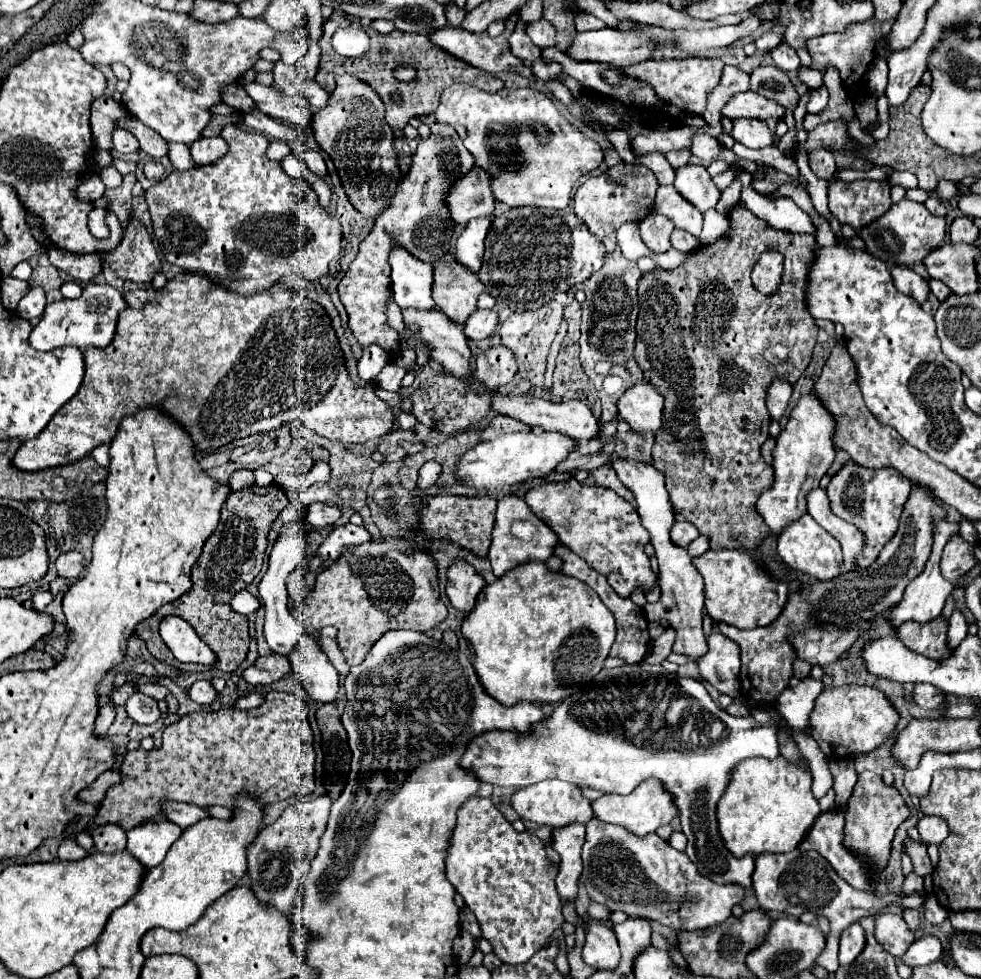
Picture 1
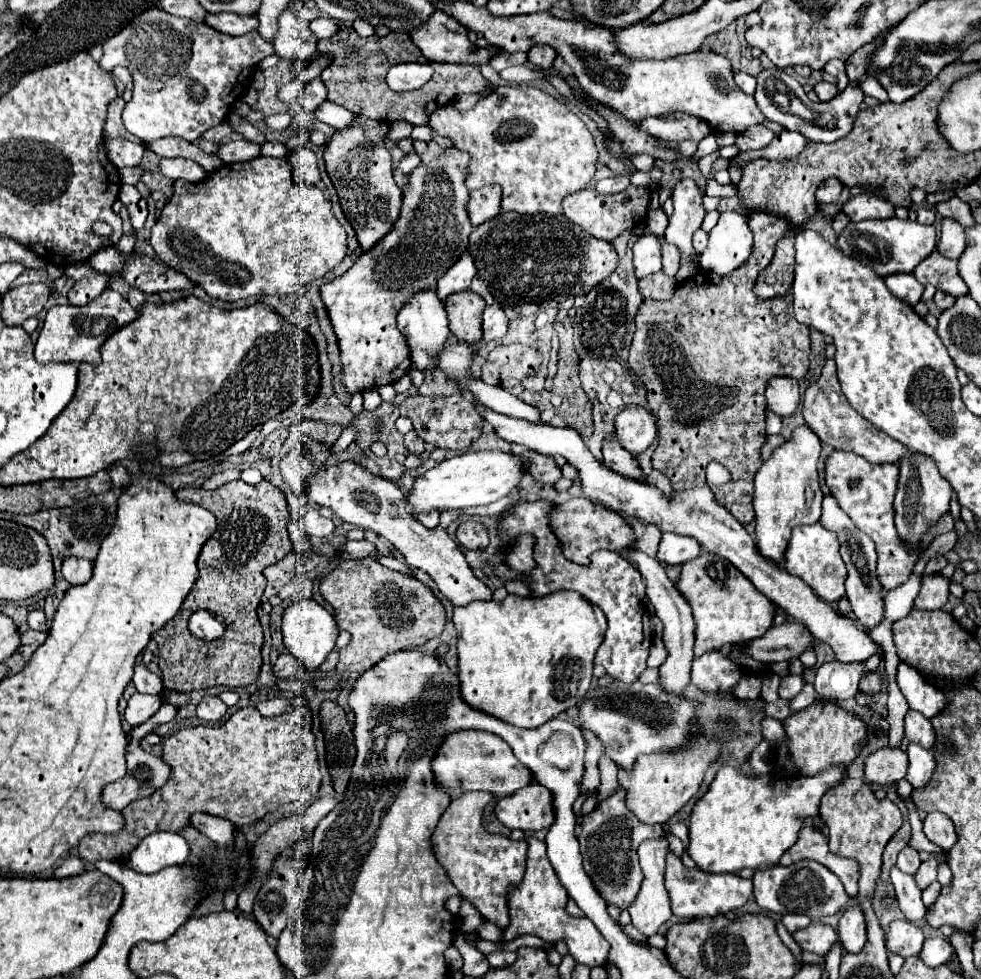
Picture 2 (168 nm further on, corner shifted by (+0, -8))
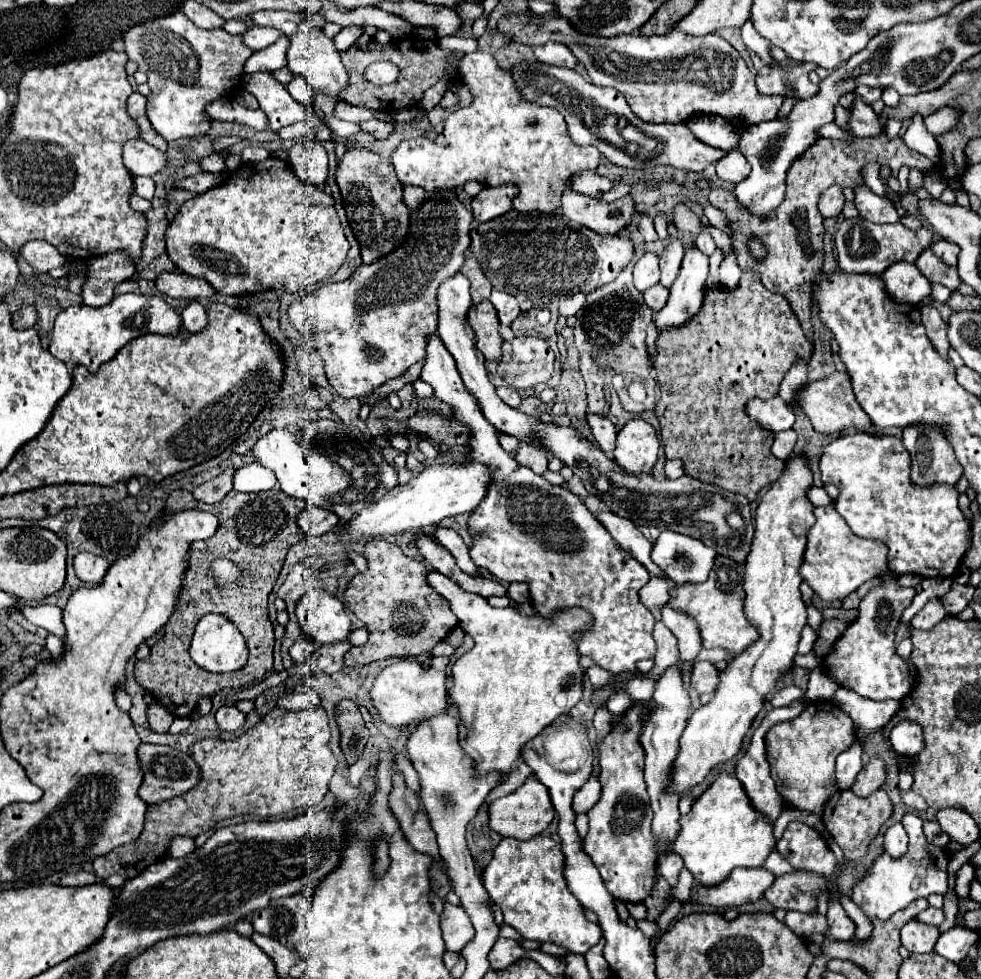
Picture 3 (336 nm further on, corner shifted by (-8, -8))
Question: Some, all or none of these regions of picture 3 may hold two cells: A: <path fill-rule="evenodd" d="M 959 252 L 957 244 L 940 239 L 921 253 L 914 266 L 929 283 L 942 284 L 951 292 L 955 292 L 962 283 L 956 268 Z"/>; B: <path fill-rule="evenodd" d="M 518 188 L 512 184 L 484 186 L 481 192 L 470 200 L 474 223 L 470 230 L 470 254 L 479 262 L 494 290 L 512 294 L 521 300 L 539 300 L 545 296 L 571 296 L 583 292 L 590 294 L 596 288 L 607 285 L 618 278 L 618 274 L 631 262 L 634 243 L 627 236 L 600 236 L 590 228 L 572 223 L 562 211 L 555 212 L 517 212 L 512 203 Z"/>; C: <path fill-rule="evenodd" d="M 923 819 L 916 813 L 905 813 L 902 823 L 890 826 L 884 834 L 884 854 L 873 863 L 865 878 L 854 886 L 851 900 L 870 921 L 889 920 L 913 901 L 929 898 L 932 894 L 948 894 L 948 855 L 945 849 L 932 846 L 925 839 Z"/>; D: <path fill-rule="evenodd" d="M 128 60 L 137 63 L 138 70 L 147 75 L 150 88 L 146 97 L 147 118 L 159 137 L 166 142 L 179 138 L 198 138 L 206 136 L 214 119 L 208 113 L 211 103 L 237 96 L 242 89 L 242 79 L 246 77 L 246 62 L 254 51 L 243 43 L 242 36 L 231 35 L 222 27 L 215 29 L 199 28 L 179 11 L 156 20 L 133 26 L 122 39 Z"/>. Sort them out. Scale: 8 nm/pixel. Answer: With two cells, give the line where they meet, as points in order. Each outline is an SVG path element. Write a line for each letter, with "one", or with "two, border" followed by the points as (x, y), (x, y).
A: two, border (931, 248), (940, 259), (955, 266)
B: two, border (511, 209), (484, 222), (475, 222)
C: two, border (902, 823), (901, 825), (907, 835), (906, 851), (896, 859), (885, 851)
D: one

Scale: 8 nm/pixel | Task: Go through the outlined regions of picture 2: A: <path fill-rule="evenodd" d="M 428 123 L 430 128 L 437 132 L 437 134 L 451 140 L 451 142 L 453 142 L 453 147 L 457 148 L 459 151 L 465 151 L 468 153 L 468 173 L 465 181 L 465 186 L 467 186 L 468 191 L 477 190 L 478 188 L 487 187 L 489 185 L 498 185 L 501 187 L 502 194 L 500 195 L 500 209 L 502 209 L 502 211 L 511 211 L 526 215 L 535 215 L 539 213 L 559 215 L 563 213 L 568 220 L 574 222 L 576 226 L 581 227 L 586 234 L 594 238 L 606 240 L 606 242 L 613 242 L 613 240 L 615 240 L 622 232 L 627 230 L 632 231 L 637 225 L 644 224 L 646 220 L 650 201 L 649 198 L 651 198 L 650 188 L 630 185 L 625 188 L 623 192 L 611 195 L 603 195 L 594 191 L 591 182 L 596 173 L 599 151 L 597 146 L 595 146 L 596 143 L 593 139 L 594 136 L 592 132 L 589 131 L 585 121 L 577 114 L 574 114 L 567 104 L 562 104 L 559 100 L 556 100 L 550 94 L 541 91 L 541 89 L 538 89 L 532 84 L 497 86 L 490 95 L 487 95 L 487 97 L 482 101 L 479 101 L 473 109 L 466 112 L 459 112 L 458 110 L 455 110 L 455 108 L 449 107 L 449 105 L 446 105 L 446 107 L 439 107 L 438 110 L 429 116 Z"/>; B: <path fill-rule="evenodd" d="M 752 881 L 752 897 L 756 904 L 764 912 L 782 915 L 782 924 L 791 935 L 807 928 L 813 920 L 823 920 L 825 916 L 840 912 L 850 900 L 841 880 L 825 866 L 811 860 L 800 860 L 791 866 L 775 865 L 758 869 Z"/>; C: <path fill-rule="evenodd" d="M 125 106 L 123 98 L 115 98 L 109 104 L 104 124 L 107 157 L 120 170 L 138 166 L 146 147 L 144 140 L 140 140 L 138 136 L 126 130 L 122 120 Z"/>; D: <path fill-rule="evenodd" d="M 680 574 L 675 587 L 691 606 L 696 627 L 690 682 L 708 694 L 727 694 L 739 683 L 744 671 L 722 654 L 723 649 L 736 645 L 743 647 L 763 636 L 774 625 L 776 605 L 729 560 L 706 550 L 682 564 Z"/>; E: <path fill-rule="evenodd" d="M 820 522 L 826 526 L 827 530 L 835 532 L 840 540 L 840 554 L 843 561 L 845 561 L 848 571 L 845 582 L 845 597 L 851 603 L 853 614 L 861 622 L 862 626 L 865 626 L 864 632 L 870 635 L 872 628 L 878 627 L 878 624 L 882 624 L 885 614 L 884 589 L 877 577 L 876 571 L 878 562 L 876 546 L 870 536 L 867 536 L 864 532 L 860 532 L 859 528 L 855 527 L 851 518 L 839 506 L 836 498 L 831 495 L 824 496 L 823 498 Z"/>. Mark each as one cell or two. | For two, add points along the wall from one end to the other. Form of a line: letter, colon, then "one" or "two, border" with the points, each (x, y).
A: two, border (590, 186), (569, 193), (561, 201), (562, 212)
B: two, border (782, 915), (784, 913), (801, 913), (813, 919)
C: two, border (105, 140), (114, 137), (124, 137), (140, 143), (144, 147)
D: two, border (721, 651), (713, 649), (694, 657)
E: one

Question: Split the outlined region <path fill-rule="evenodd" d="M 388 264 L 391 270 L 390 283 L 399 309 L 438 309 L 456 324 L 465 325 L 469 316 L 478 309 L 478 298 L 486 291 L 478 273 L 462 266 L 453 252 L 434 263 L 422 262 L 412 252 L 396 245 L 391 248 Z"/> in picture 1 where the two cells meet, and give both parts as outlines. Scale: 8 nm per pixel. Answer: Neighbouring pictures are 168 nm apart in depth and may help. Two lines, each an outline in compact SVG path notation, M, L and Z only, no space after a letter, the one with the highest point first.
M396 245L391 248L388 264L390 283L399 309L436 309L432 298L433 265L422 262L412 252Z
M453 252L432 265L432 298L436 309L456 324L465 325L473 311L478 309L480 294L486 291L478 273L462 266Z

